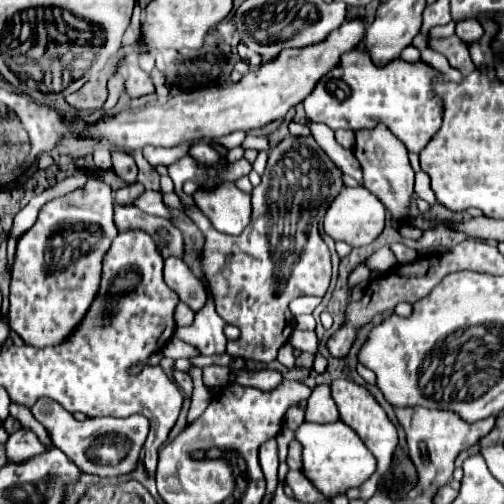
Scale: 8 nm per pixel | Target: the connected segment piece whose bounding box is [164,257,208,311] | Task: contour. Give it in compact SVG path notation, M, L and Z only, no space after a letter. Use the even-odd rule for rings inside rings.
M166 259L164 281L168 283L168 287L172 287L172 291L180 295L180 301L184 301L192 311L200 311L206 305L208 295L202 281L190 271L190 267L182 259Z

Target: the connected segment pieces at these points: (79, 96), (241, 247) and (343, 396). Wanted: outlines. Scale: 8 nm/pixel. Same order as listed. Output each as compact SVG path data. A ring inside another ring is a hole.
M102 75L98 81L86 83L82 89L78 89L76 93L66 97L66 103L76 107L76 109L100 109L108 97L108 89L106 89L106 81L108 77Z
M295 121L288 125L289 132L293 136L302 137L302 139L294 139L288 137L284 139L280 145L286 145L286 153L282 153L280 149L272 149L270 157L268 157L268 167L266 173L262 175L262 183L258 187L254 187L252 191L252 207L254 207L254 217L250 221L250 225L244 230L242 235L231 236L218 233L209 219L198 209L194 203L194 199L190 195L186 195L182 188L186 181L194 180L198 174L198 166L195 159L186 155L176 163L167 167L168 175L174 183L174 192L180 197L182 203L186 207L186 214L192 219L202 233L206 237L206 245L204 245L204 253L202 253L202 273L204 273L204 281L210 289L210 295L214 299L216 305L216 313L230 325L236 325L240 329L240 339L236 341L228 341L228 353L230 355L240 355L244 359L256 359L256 361L274 361L276 353L280 347L286 345L286 341L290 339L296 319L290 313L288 305L294 297L300 295L324 295L328 285L330 285L330 251L326 247L326 243L320 237L318 225L328 209L330 203L326 203L328 199L334 199L334 191L340 191L342 187L342 173L336 169L336 165L328 159L328 155L318 147L318 143L314 141L314 137L303 137L311 132L305 125ZM284 277L284 283L278 283L278 279Z
M334 379L330 384L331 393L333 399L336 399L336 405L338 405L338 411L340 411L340 419L358 433L358 437L364 441L364 445L372 451L372 455L376 457L378 461L378 469L376 473L364 481L360 487L352 487L348 489L348 497L350 499L370 499L378 487L378 479L388 471L390 463L392 463L392 455L394 455L394 449L398 445L398 433L396 433L396 427L390 423L390 419L386 417L384 409L376 403L376 399L370 395L370 391L362 385L356 385L356 383L349 379Z

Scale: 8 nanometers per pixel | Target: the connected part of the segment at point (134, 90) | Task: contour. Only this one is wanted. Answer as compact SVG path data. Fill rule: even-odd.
M132 65L126 79L126 89L130 97L142 97L142 95L154 93L154 83L146 71L142 71L138 65Z

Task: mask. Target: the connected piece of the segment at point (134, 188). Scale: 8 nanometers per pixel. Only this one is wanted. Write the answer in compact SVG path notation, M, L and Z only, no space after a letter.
M132 183L132 185L128 185L128 187L118 189L116 195L114 195L114 201L116 201L116 205L130 207L130 205L134 205L134 201L136 201L144 191L146 191L146 189L144 189L142 183Z

